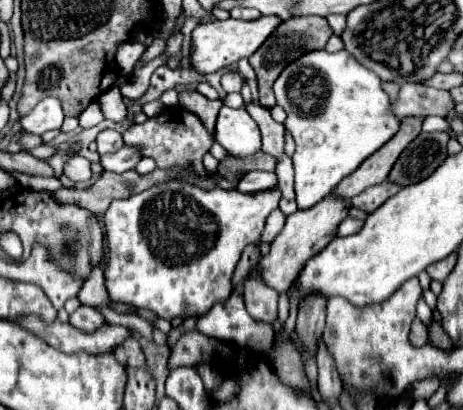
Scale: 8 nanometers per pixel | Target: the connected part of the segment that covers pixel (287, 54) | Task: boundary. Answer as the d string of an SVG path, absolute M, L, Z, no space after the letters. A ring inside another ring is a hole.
M298 16L298 18L290 18L290 20L282 22L282 24L274 30L274 34L250 56L250 66L254 68L256 78L258 78L260 106L264 106L264 108L274 108L274 106L276 106L276 100L274 100L272 84L274 84L274 80L278 78L278 74L284 70L284 66L286 66L290 60L302 56L304 52L324 48L330 36L332 36L332 28L328 26L326 18L320 18L320 16Z

